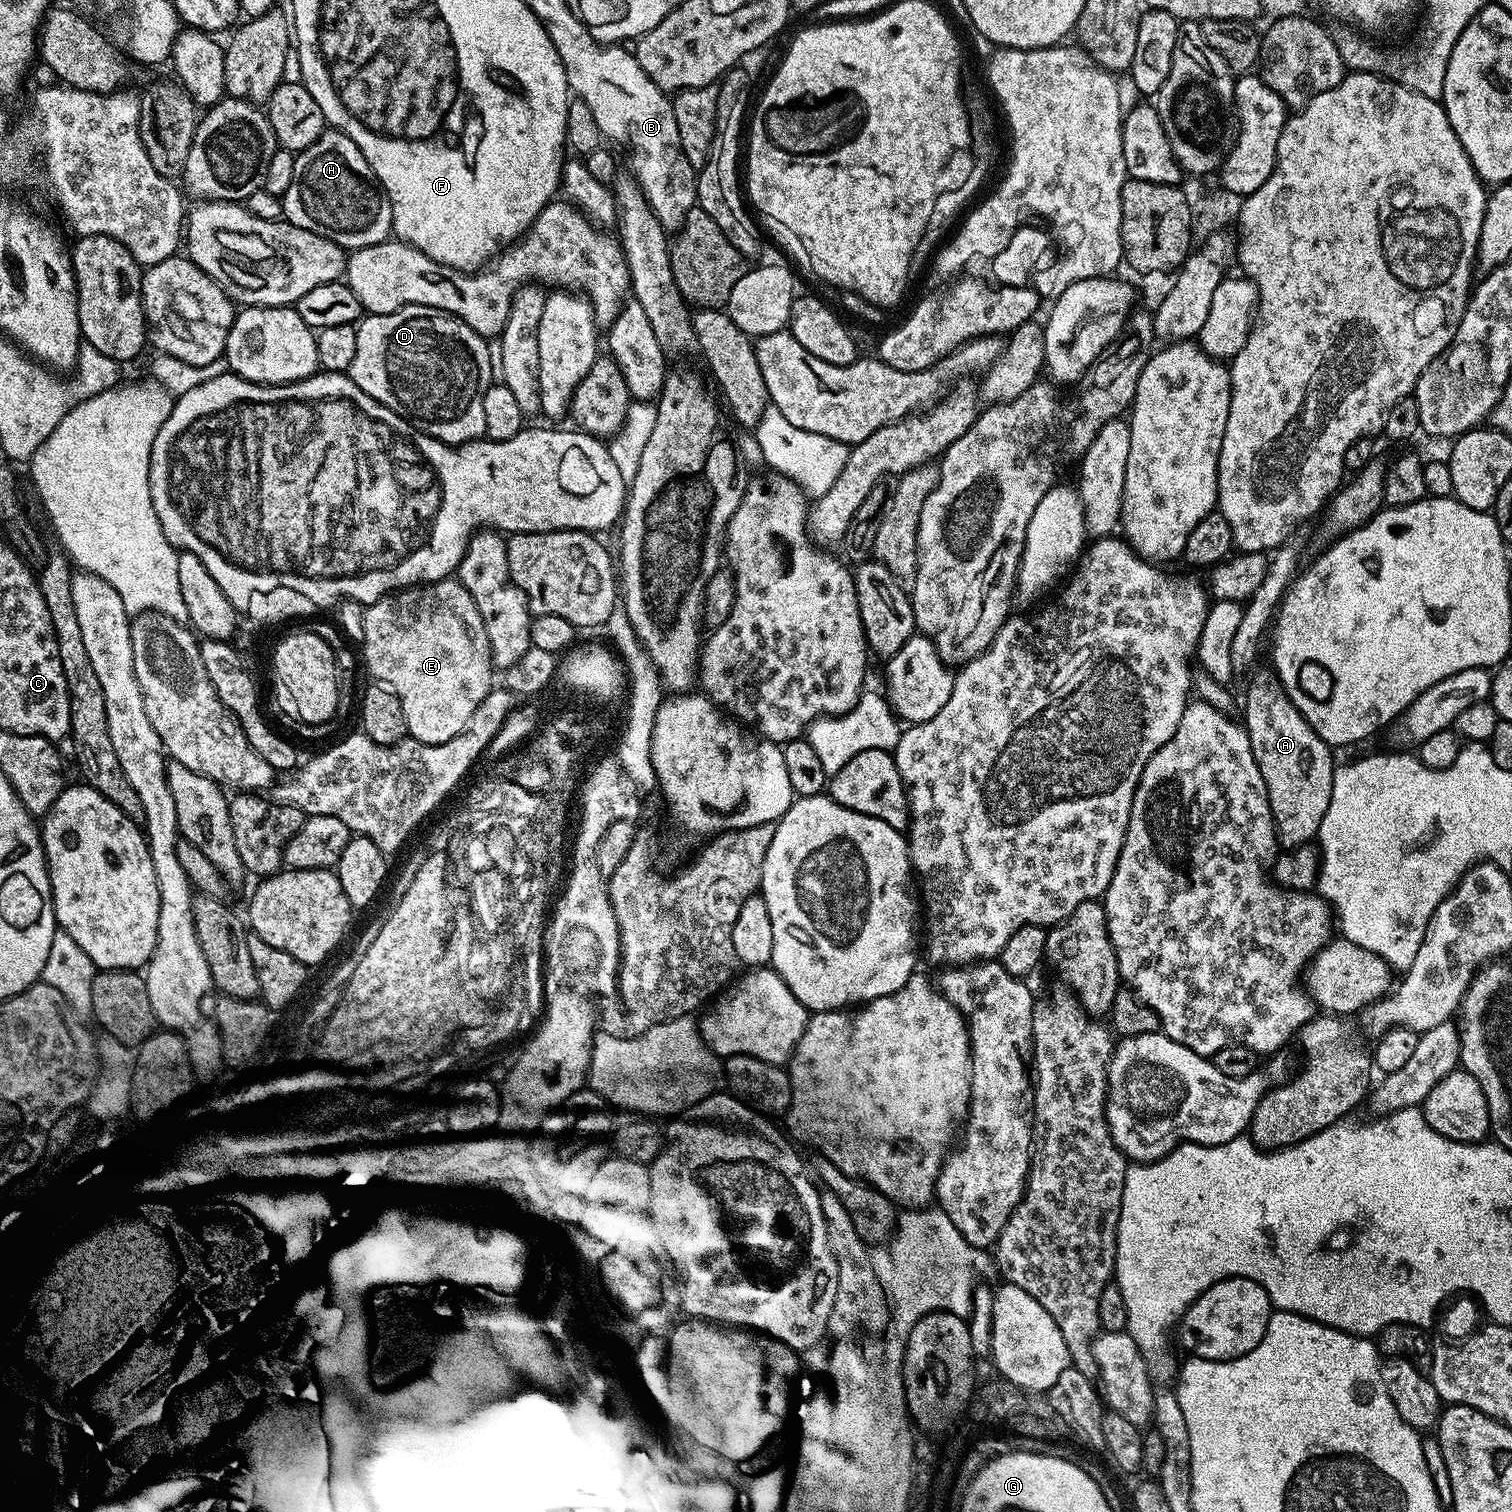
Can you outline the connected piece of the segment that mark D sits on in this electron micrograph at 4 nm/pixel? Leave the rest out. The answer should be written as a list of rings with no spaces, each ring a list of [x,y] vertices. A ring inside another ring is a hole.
[[[417,304],[402,306],[390,314],[365,315],[356,324],[356,333],[358,346],[354,349],[354,362],[347,375],[358,390],[370,394],[370,398],[382,402],[382,406],[400,416],[408,417],[444,444],[464,446],[484,436],[486,413],[482,398],[486,398],[486,390],[494,383],[494,352],[488,349],[489,341],[485,337],[470,330],[466,322],[449,312]]]

